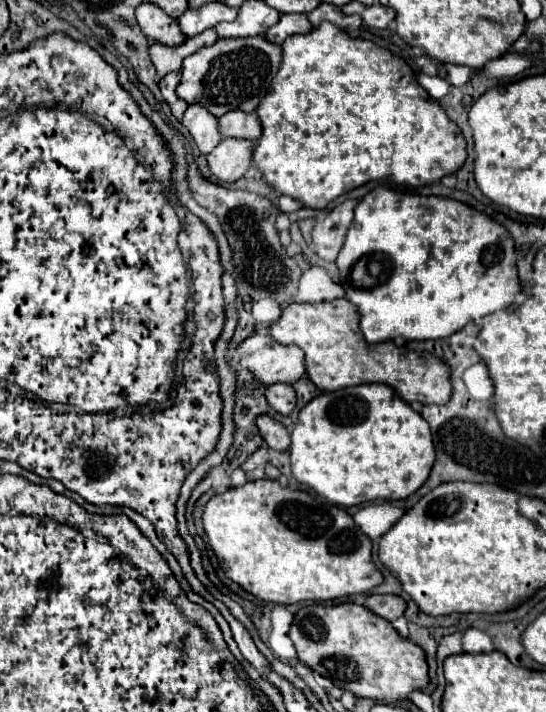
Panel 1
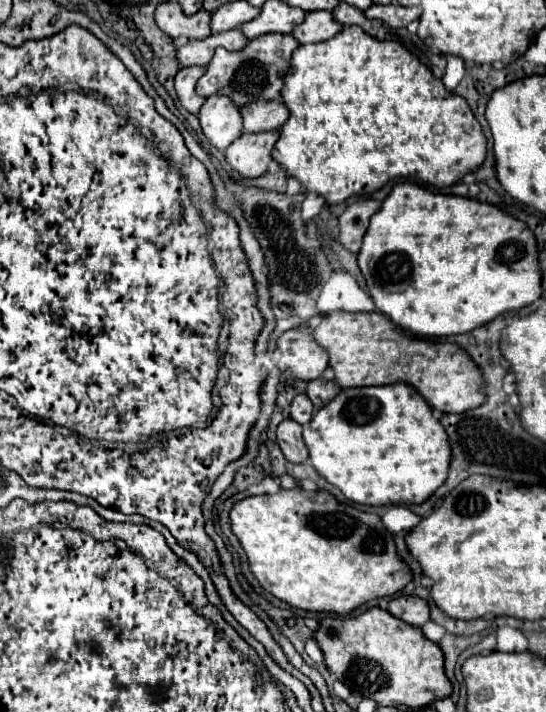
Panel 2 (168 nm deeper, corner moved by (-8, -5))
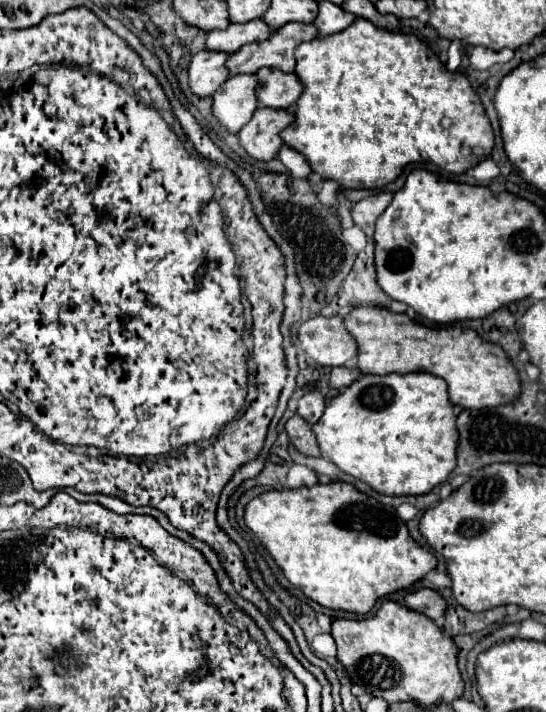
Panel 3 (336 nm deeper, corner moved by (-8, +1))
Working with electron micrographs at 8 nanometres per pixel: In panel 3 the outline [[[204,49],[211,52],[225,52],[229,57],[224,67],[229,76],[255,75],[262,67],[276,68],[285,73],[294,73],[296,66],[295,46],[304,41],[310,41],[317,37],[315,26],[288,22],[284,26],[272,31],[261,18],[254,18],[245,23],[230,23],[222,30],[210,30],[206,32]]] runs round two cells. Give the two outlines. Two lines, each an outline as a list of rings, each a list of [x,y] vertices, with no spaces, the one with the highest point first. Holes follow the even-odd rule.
[[[254,18],[245,23],[230,23],[222,30],[206,32],[204,49],[230,55],[246,44],[267,40],[271,33],[272,30],[261,18]]]
[[[288,22],[288,24],[272,31],[267,40],[246,44],[236,52],[231,52],[224,67],[227,68],[229,76],[255,75],[256,71],[262,67],[276,68],[276,70],[285,73],[294,73],[296,66],[295,46],[316,37],[317,31],[315,31],[315,26],[312,23]]]

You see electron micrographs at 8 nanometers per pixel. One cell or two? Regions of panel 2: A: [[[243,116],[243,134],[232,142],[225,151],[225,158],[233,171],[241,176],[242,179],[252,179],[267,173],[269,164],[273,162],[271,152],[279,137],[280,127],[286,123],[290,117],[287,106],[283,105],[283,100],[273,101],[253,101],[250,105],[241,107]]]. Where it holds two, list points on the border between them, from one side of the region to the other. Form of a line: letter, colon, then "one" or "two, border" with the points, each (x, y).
A: two, border (278, 131), (273, 129), (261, 132), (243, 132)

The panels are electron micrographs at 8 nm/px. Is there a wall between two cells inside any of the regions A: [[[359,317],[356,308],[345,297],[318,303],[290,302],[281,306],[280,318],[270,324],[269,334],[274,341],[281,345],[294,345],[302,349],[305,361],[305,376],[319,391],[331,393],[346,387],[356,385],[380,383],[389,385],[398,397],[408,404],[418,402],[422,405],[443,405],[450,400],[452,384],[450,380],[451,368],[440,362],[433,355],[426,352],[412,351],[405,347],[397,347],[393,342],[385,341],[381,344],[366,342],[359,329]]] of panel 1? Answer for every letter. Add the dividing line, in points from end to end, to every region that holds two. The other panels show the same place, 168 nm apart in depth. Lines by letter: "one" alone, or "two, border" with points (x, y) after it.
A: one

